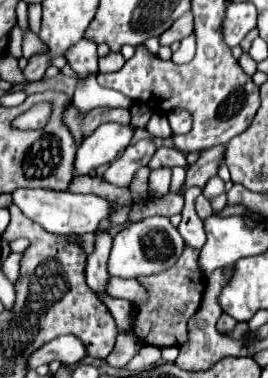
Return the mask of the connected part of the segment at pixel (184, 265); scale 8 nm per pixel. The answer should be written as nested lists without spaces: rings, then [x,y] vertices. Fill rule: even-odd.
[[[185,244],[183,256],[171,268],[155,276],[139,276],[139,284],[147,290],[147,298],[135,304],[135,336],[145,346],[181,346],[187,342],[187,322],[199,310],[207,278],[199,272],[199,250]]]

